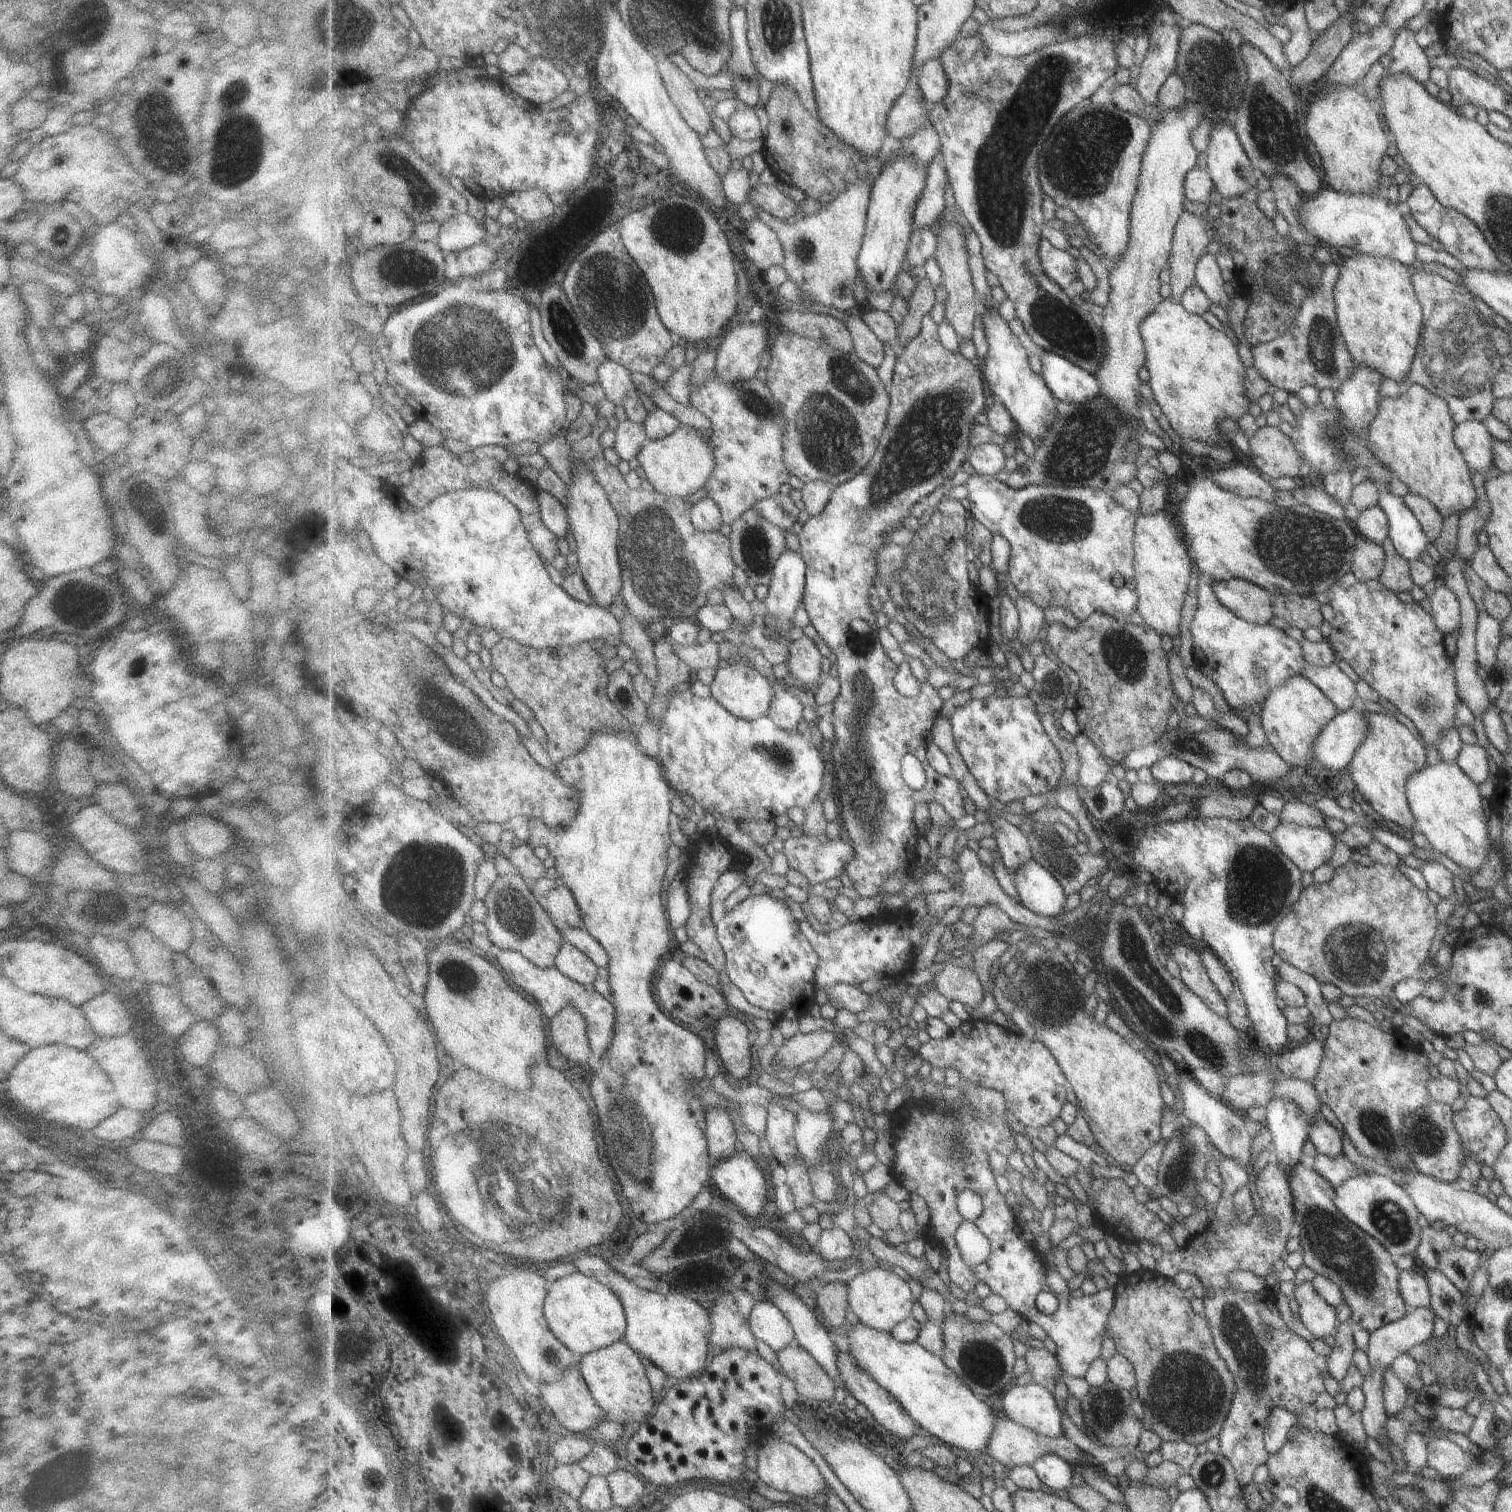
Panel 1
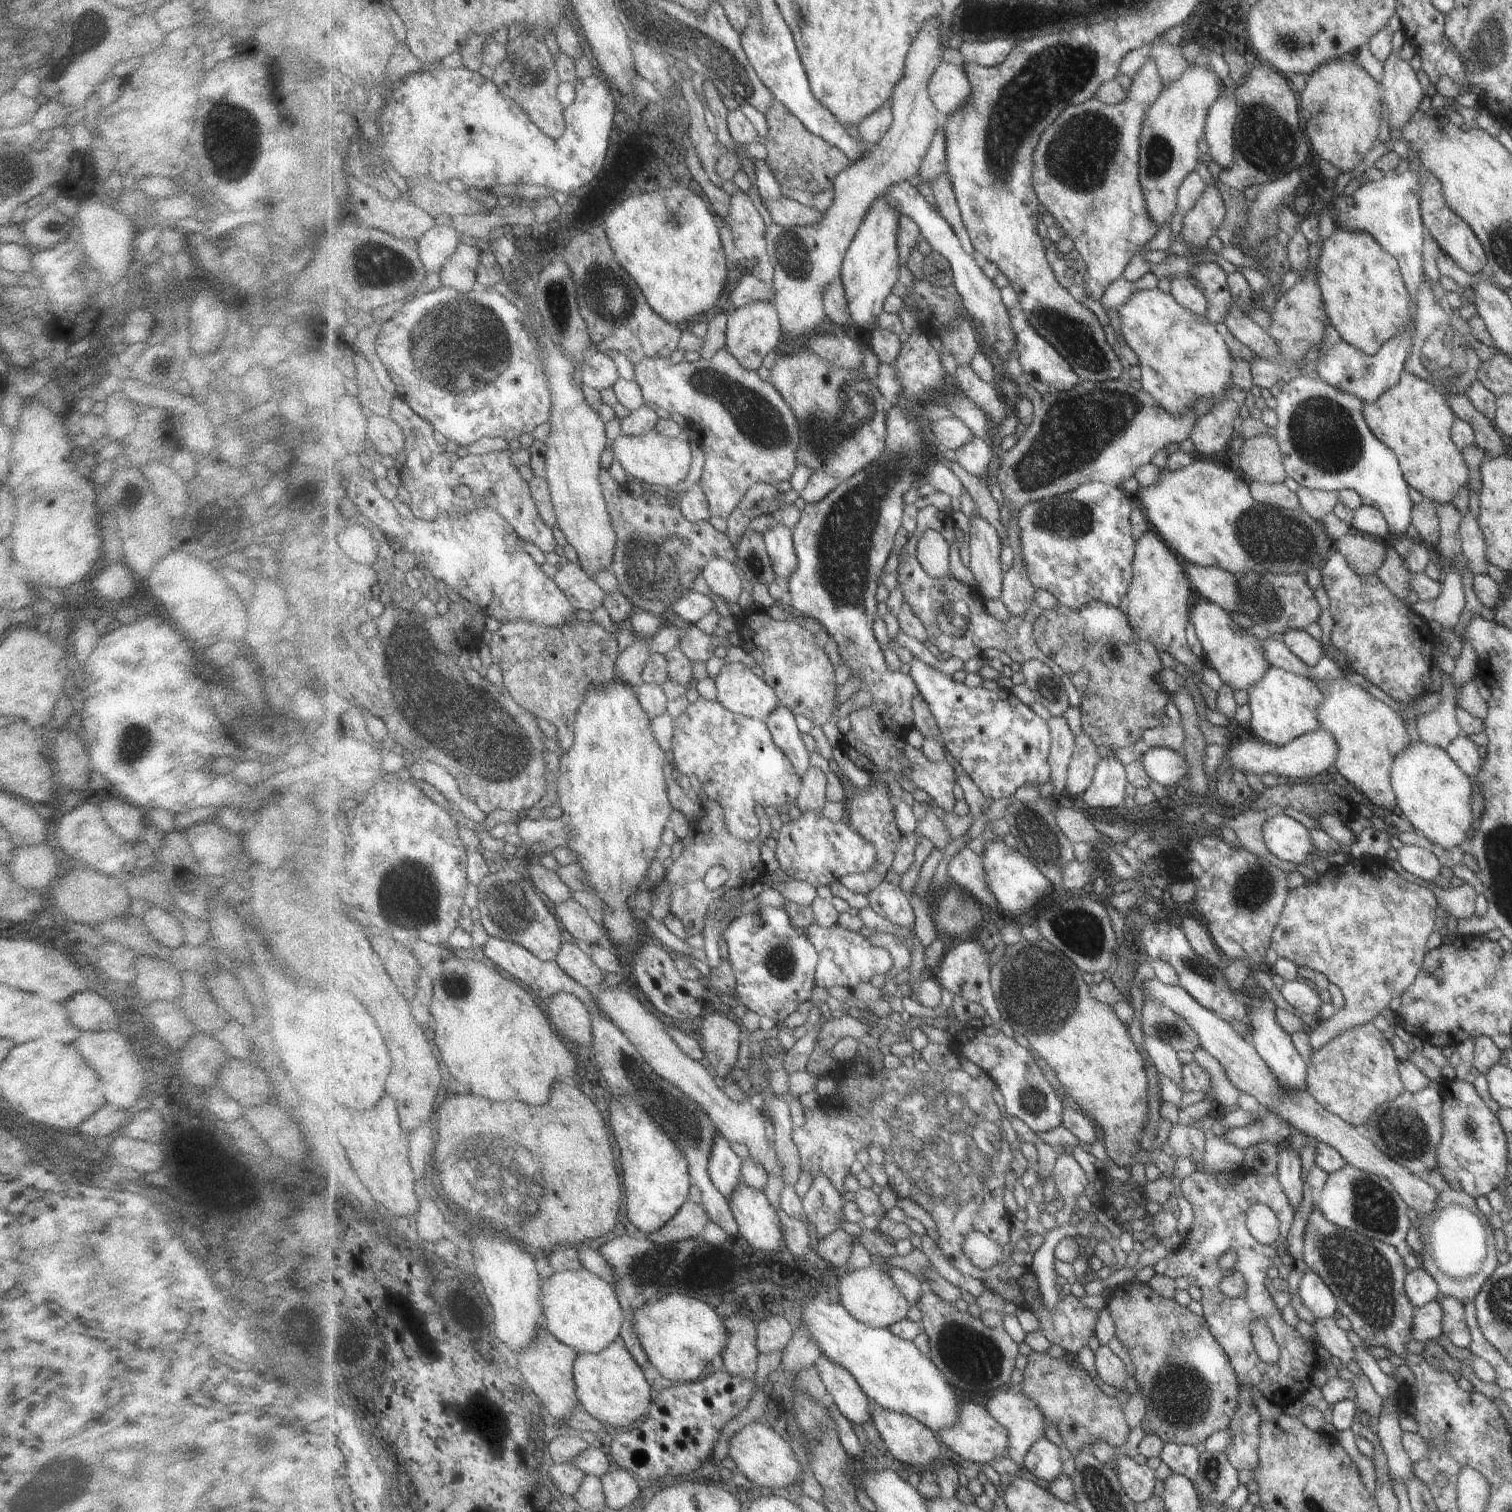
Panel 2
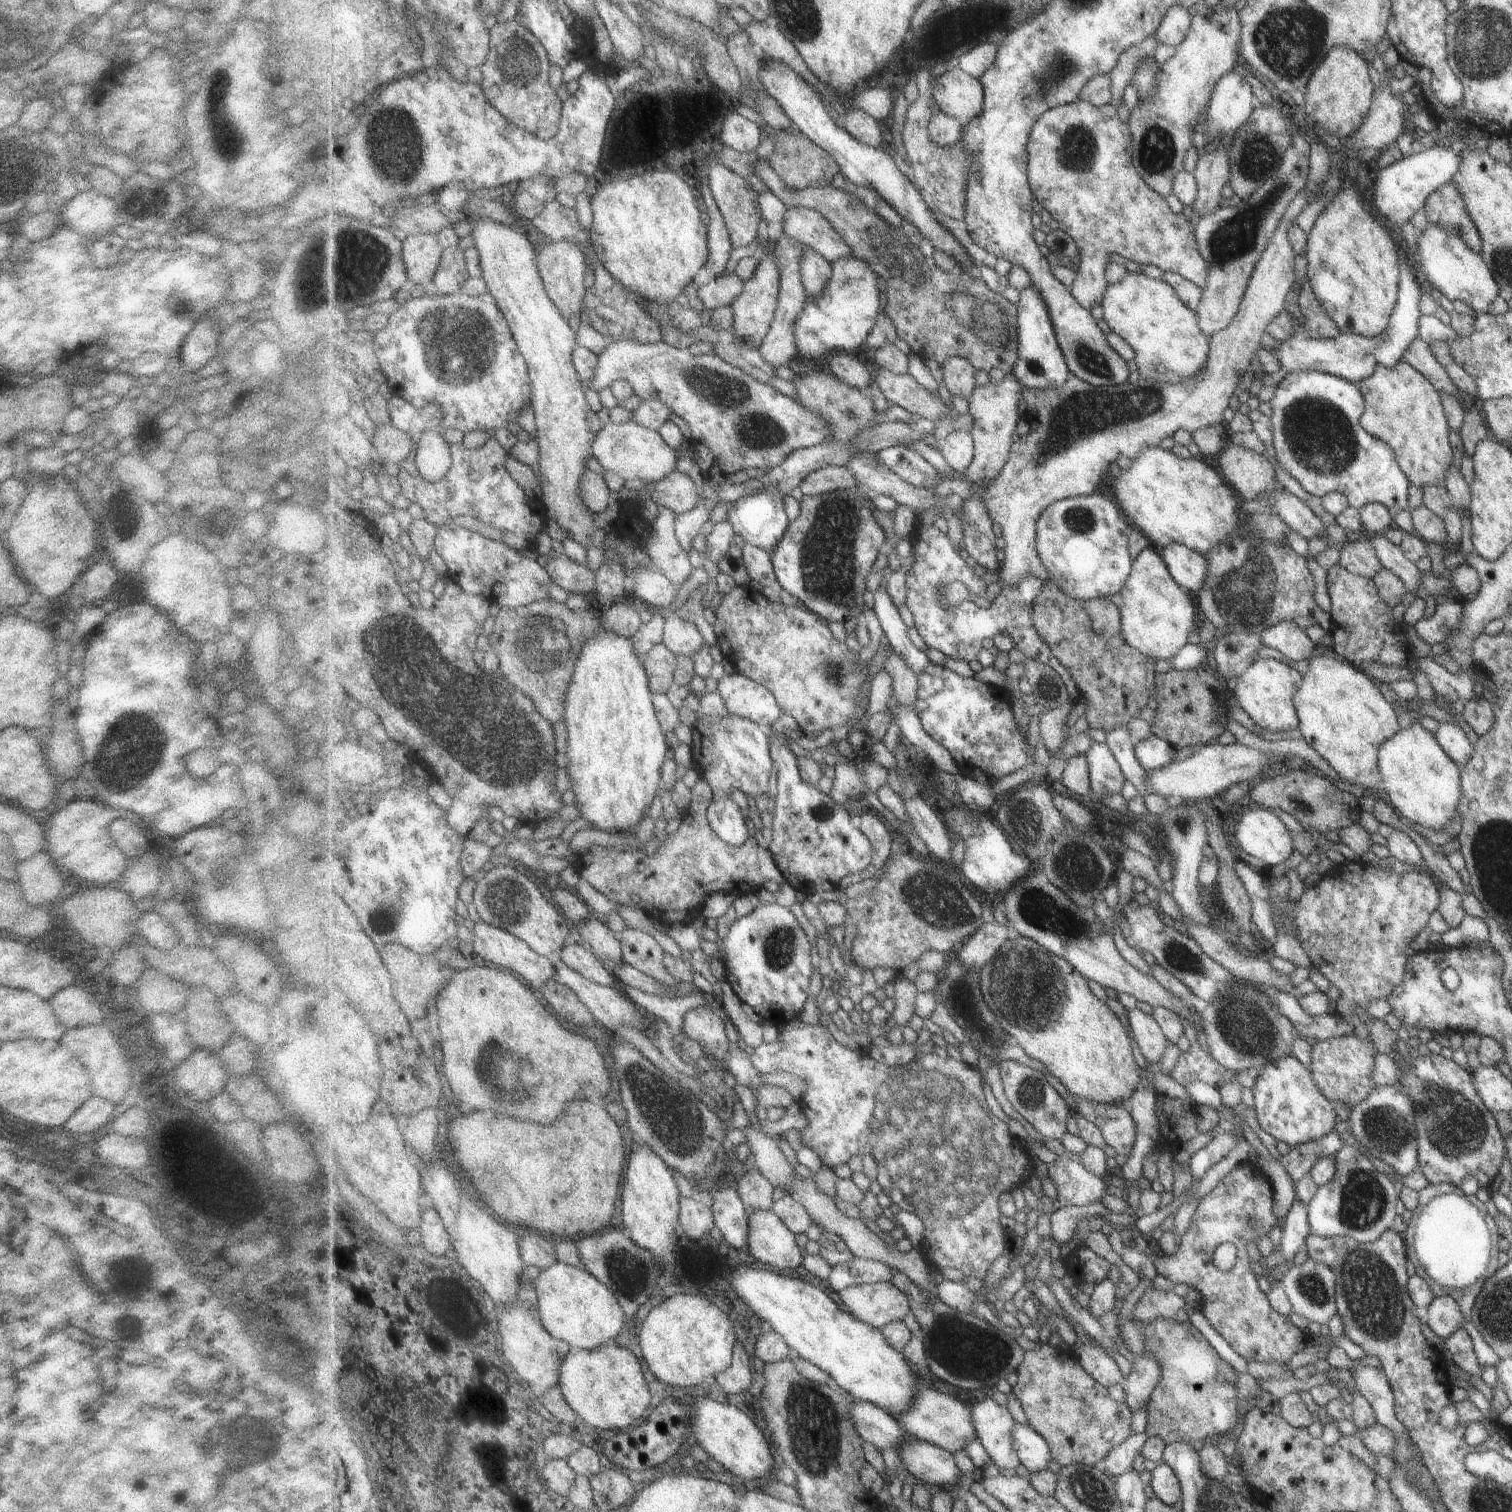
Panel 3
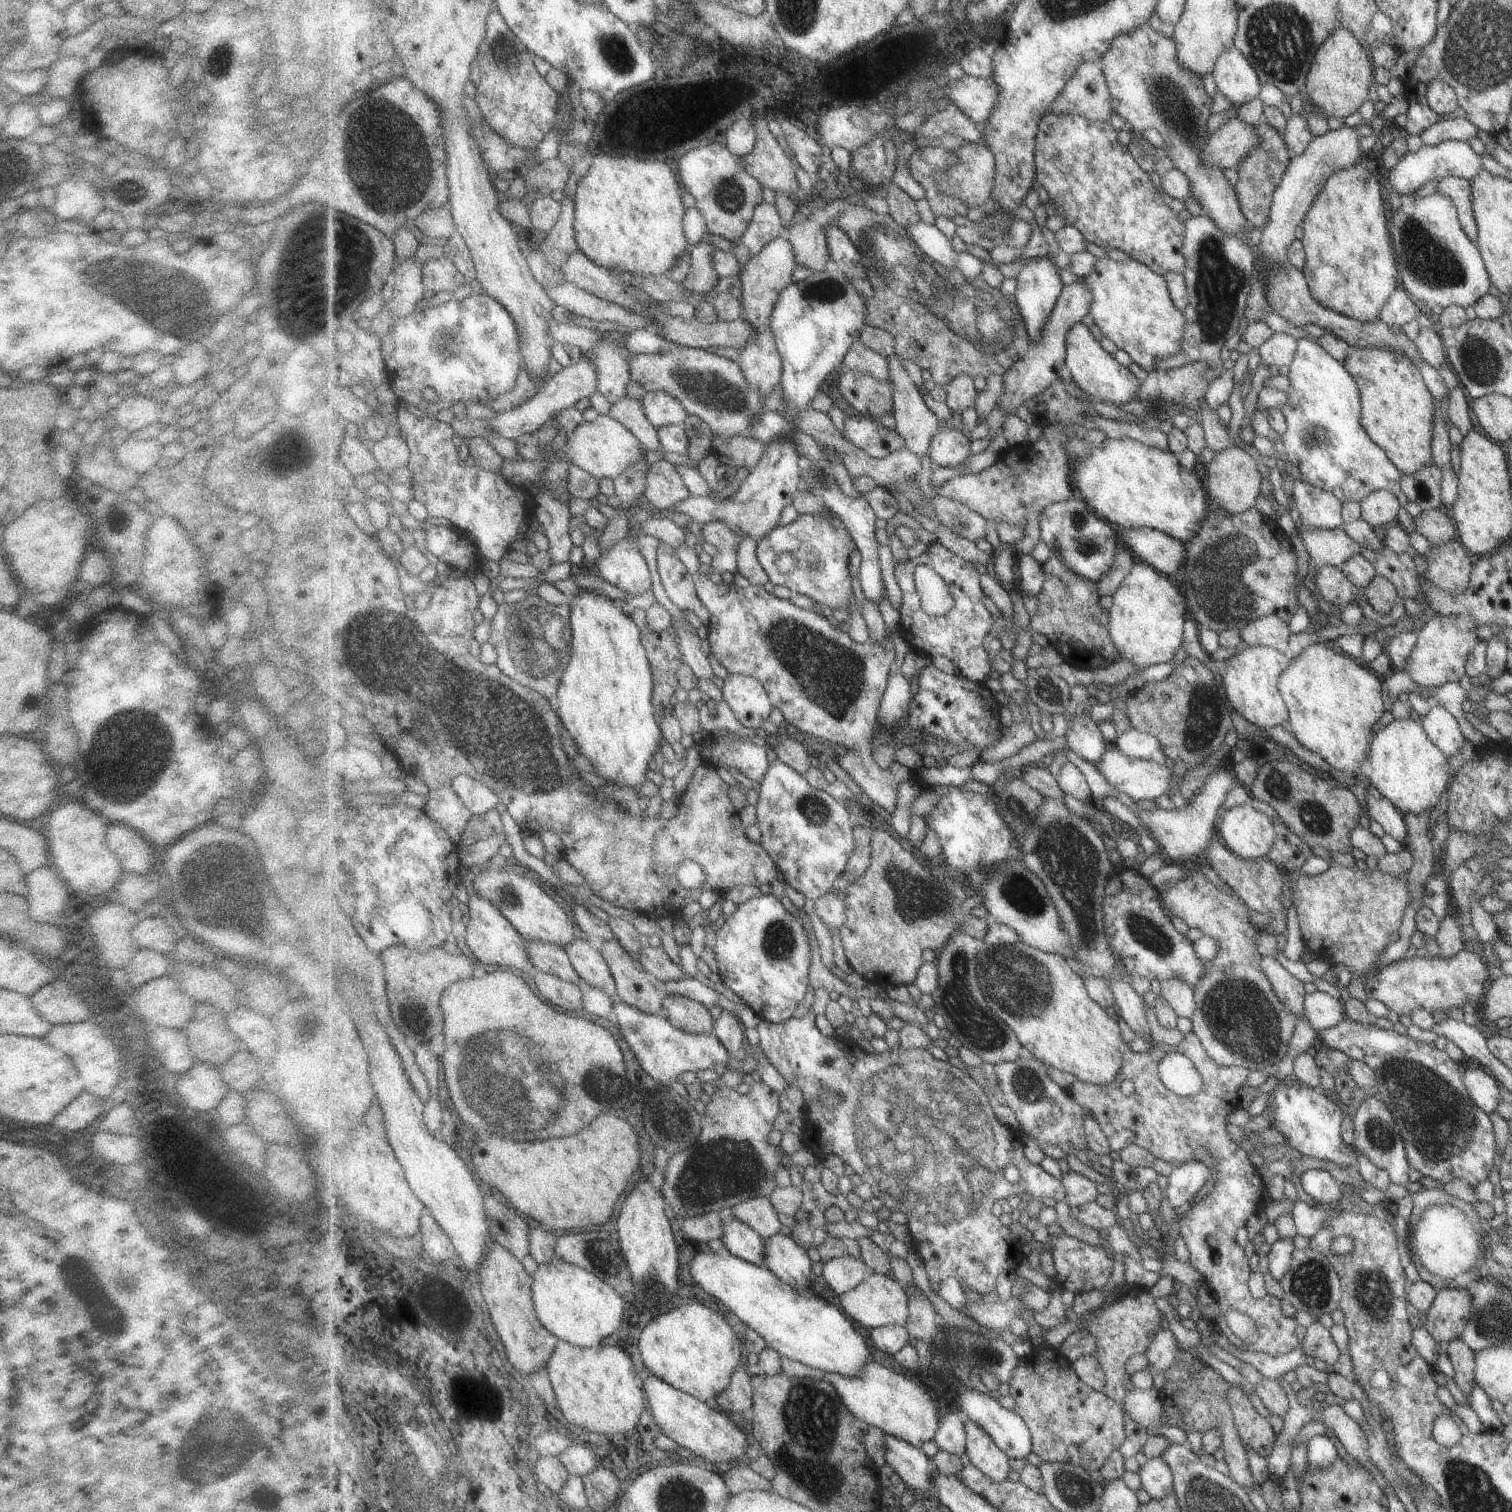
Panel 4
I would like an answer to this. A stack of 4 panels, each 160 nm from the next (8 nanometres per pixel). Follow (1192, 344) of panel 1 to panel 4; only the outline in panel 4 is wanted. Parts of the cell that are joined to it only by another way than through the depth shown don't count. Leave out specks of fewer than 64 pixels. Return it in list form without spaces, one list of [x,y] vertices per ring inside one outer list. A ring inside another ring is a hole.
[[[1108,258],[1097,259],[1095,270],[1081,277],[1094,294],[1094,304],[1090,315],[1101,330],[1103,336],[1109,338],[1119,348],[1129,354],[1130,358],[1146,372],[1155,371],[1155,364],[1160,359],[1175,356],[1181,352],[1181,342],[1185,334],[1188,320],[1171,298],[1168,282],[1164,275],[1157,274],[1150,266],[1131,258],[1127,262]]]

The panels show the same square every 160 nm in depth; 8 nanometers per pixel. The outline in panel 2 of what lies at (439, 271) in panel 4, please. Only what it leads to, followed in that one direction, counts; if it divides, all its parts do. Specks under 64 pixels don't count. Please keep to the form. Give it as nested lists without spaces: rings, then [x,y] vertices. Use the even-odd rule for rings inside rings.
[[[461,242],[455,256],[449,258],[449,262],[443,266],[443,270],[438,272],[441,282],[445,287],[455,288],[455,290],[463,290],[469,293],[478,288],[477,268],[479,268],[479,260],[481,260],[482,250],[476,246],[470,246]]]

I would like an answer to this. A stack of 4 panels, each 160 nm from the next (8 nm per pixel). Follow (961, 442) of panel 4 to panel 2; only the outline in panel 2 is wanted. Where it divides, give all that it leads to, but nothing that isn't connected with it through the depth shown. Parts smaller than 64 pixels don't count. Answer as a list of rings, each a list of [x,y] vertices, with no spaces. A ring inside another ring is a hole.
[[[979,436],[969,438],[967,444],[961,444],[961,448],[955,450],[956,463],[975,477],[985,476],[989,472],[993,456],[995,456],[993,446],[987,442],[987,439]]]

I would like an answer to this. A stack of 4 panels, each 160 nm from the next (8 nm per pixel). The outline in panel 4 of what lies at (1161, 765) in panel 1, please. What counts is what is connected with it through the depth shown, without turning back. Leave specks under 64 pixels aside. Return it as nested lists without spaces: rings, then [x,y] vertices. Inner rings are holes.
[[[1135,728],[1121,733],[1117,741],[1118,750],[1136,759],[1155,761],[1159,764],[1169,762],[1161,741],[1152,734]]]

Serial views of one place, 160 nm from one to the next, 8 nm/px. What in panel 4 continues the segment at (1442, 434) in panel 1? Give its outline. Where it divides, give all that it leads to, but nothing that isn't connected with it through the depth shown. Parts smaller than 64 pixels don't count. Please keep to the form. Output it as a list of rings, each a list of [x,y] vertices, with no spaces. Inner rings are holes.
[[[1348,345],[1341,364],[1358,386],[1360,398],[1359,424],[1373,444],[1376,444],[1389,459],[1389,462],[1401,473],[1412,475],[1432,462],[1430,442],[1434,434],[1434,418],[1431,416],[1432,396],[1423,384],[1422,376],[1412,360],[1403,353],[1393,350]]]

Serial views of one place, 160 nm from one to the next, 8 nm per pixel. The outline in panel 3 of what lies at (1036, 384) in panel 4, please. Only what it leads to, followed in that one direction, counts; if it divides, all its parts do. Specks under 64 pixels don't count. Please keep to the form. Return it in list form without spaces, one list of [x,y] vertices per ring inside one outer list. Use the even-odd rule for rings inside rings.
[[[1076,101],[1049,110],[1038,119],[1031,132],[1028,152],[1028,178],[1038,207],[1044,207],[1081,250],[1082,261],[1069,288],[1083,308],[1090,311],[1105,298],[1107,283],[1103,271],[1113,254],[1141,265],[1153,265],[1163,273],[1170,271],[1181,274],[1201,289],[1205,288],[1209,278],[1209,262],[1199,252],[1194,224],[1187,220],[1183,212],[1173,213],[1166,197],[1157,194],[1139,174],[1134,164],[1129,123],[1125,124],[1119,118],[1119,112],[1113,104],[1099,107],[1091,102]],[[1014,373],[1007,374],[1005,380],[991,382],[987,386],[979,386],[973,390],[969,400],[971,416],[973,416],[973,430],[970,434],[974,439],[974,460],[967,468],[966,480],[973,486],[981,486],[983,482],[993,482],[1005,462],[1009,459],[1011,448],[1014,446],[1011,436],[1016,432],[1017,405],[1023,398],[1023,382]]]

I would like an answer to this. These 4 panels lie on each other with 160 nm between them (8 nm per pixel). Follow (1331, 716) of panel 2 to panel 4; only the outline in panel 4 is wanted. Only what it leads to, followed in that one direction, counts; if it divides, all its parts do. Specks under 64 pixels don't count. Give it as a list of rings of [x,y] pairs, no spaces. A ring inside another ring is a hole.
[[[1323,643],[1307,646],[1297,658],[1293,658],[1286,670],[1278,678],[1279,695],[1288,706],[1290,732],[1297,742],[1315,752],[1331,768],[1346,775],[1358,774],[1361,762],[1367,758],[1368,744],[1372,737],[1373,724],[1383,716],[1383,702],[1379,695],[1381,678],[1371,674],[1371,669],[1359,666],[1353,658],[1331,650]]]

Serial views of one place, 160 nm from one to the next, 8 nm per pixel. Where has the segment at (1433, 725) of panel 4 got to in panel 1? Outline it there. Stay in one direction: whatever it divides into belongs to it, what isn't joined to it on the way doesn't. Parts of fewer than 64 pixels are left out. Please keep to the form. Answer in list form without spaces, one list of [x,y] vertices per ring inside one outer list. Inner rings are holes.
[[[1461,744],[1454,762],[1456,766],[1459,766],[1463,774],[1475,785],[1478,785],[1489,777],[1487,755],[1488,752],[1477,744]]]

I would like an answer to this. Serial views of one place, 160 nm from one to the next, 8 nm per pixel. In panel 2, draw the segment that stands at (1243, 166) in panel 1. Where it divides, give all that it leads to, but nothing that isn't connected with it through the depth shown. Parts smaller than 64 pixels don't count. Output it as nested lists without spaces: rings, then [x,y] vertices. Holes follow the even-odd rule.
[[[1225,89],[1215,100],[1214,106],[1211,106],[1207,116],[1204,136],[1209,147],[1208,154],[1211,156],[1211,160],[1217,162],[1221,170],[1233,162],[1233,128],[1239,114],[1240,104],[1236,92],[1233,89]]]

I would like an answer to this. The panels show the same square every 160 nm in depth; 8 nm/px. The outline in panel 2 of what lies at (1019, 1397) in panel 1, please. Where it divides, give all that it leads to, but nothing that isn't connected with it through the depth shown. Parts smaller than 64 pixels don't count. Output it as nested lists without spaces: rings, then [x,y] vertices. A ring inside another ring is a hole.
[[[1006,1389],[999,1390],[984,1405],[987,1412],[1007,1430],[1009,1436],[1007,1457],[1024,1466],[1031,1446],[1045,1436],[1048,1423],[1045,1414],[1021,1391],[1013,1394]]]

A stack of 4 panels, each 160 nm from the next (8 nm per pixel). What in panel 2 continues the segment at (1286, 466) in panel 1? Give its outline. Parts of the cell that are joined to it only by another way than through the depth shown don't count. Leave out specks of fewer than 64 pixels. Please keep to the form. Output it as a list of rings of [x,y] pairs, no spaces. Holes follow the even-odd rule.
[[[1259,434],[1244,440],[1243,446],[1235,454],[1235,464],[1239,468],[1239,473],[1247,480],[1247,484],[1283,483],[1286,478],[1278,444],[1275,438],[1267,434]]]

